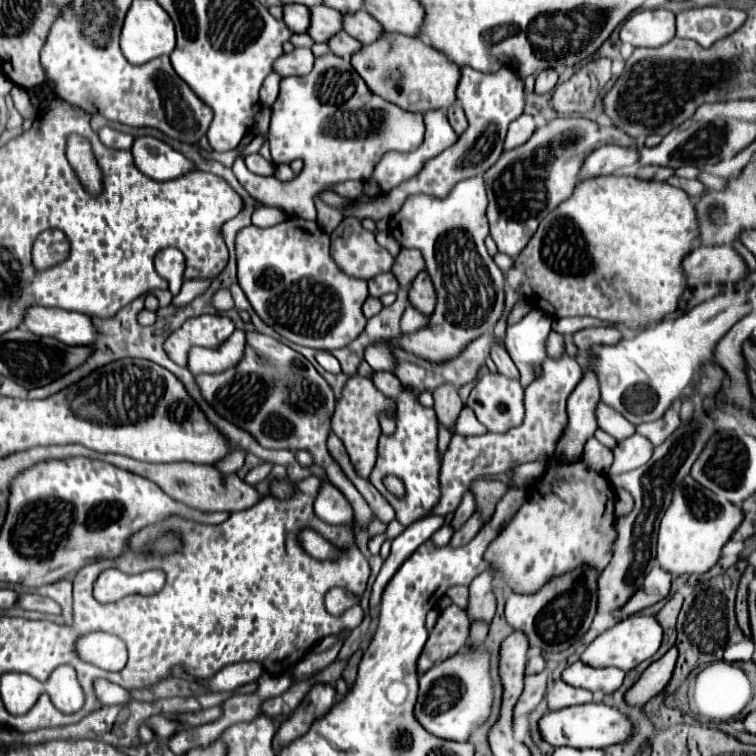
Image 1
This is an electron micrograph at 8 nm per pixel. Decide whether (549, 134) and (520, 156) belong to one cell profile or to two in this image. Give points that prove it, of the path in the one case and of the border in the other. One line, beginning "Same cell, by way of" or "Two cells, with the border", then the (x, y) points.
Same cell, by way of (528, 148)

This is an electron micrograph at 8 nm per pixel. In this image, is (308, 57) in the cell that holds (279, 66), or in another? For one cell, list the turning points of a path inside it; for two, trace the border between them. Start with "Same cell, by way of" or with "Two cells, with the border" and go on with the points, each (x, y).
Same cell, by way of (294, 63)

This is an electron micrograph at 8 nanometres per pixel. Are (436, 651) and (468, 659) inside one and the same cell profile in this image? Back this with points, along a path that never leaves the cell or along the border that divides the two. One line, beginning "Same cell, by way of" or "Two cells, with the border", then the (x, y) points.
Two cells, with the border (419, 677), (425, 674), (425, 671), (431, 670), (436, 664), (440, 664), (445, 659), (456, 655), (465, 647)

